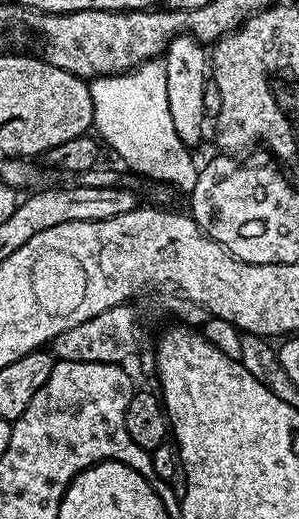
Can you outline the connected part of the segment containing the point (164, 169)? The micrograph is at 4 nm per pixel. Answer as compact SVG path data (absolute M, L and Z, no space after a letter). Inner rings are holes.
M163 61L144 62L125 74L107 74L105 78L91 79L88 87L94 104L94 130L103 145L107 149L109 146L125 162L123 165L137 175L145 174L145 179L167 182L176 188L181 186L184 192L191 192L196 183L198 162L196 166L195 160L188 158L189 147L178 140L178 132L174 132L170 104L166 100Z

